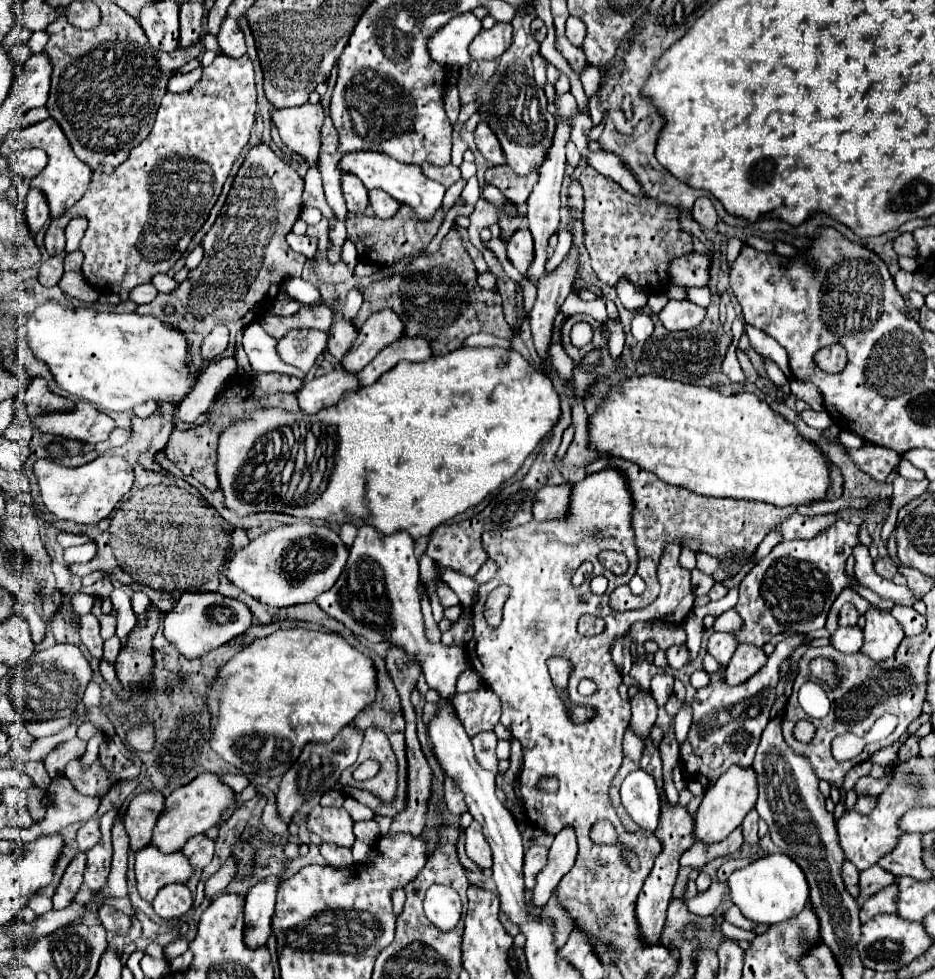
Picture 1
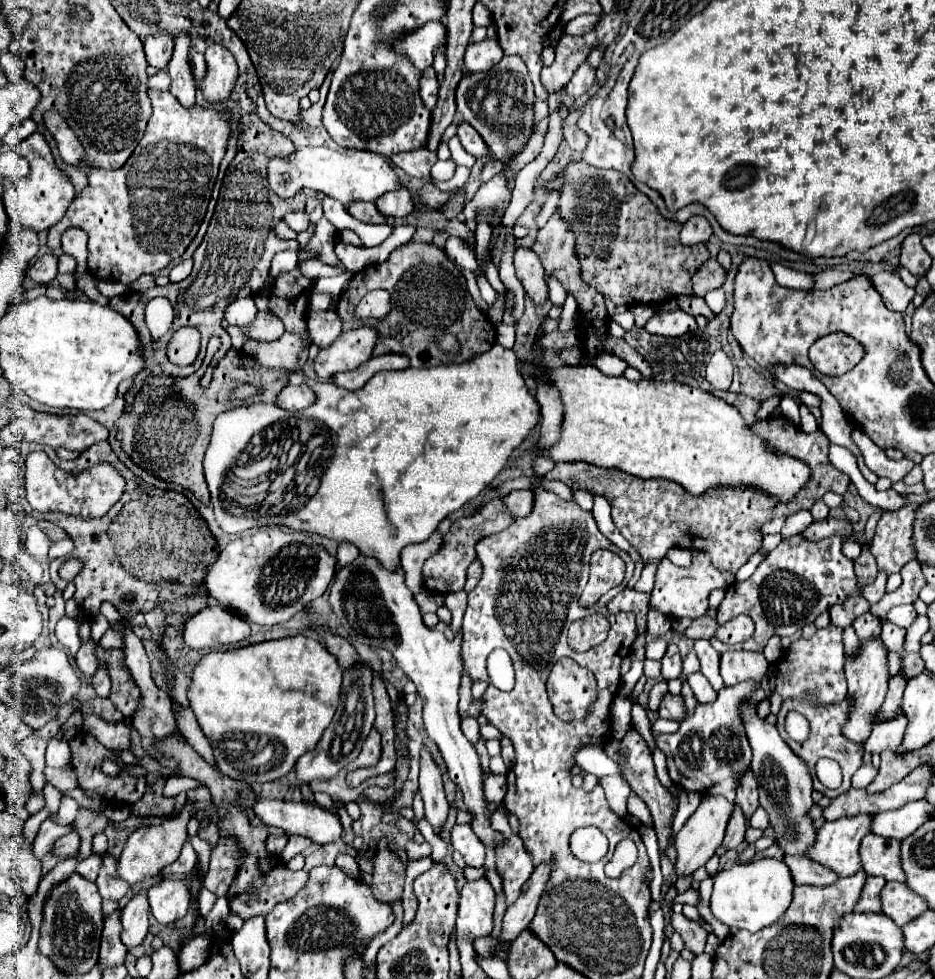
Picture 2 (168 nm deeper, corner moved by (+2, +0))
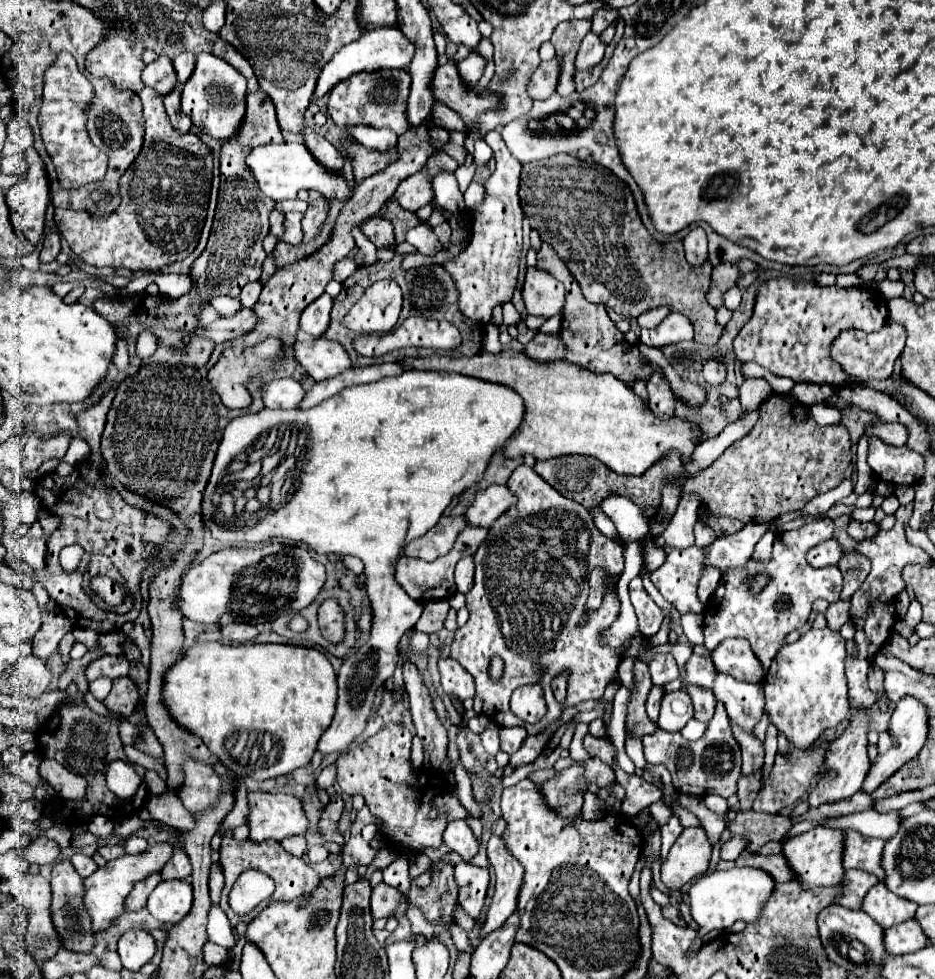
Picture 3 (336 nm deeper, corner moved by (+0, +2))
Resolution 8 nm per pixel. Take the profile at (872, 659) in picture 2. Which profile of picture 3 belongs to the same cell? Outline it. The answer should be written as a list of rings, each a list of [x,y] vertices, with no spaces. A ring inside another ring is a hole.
[[[851,709],[851,723],[849,727],[843,731],[843,735],[839,739],[835,739],[827,753],[825,753],[825,771],[835,771],[837,777],[835,779],[827,779],[821,777],[817,781],[817,785],[811,789],[807,801],[809,807],[819,807],[823,803],[837,803],[843,799],[849,799],[853,793],[857,793],[863,785],[863,779],[867,777],[869,771],[869,757],[867,757],[867,729],[869,729],[869,709]]]

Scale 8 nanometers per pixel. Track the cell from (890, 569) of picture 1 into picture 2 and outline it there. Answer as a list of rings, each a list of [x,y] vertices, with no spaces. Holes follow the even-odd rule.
[[[867,545],[863,547],[859,559],[855,559],[855,575],[857,575],[859,583],[863,583],[863,585],[871,585],[877,577],[877,563]]]

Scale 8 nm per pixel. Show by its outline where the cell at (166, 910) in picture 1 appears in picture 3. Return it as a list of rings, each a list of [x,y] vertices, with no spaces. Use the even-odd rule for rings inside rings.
[[[161,881],[149,895],[147,909],[161,923],[177,923],[189,913],[191,901],[189,881]]]

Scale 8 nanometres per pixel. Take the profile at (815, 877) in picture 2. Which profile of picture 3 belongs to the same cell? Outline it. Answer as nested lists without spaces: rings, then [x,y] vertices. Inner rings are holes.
[[[743,853],[737,861],[728,862],[721,861],[717,865],[717,869],[729,869],[731,867],[755,867],[755,869],[763,869],[765,873],[771,875],[773,881],[777,883],[785,883],[785,881],[793,881],[793,875],[789,873],[787,865],[785,865],[785,857],[779,855],[755,855],[755,853]]]

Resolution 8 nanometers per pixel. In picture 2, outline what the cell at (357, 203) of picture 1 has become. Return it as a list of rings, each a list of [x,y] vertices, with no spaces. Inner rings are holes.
[[[355,201],[355,203],[351,203],[351,205],[347,207],[347,211],[349,211],[355,219],[359,219],[359,221],[363,221],[363,223],[385,223],[385,215],[381,215],[381,213],[377,211],[375,203],[369,203],[369,201]]]

